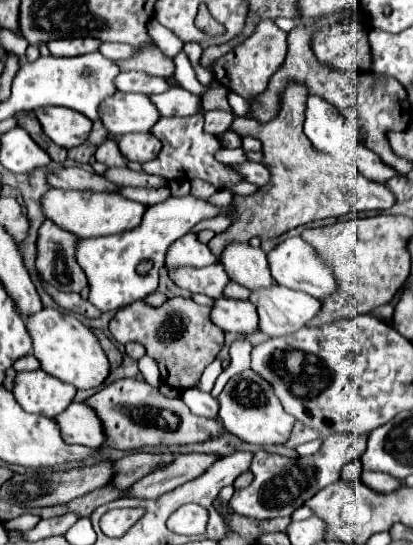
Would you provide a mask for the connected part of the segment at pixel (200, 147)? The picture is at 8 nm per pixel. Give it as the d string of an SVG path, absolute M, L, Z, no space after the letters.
M193 114L185 118L159 118L155 126L151 128L151 132L163 142L163 148L155 160L143 164L143 172L161 176L165 180L201 178L201 180L211 182L215 188L227 188L231 184L241 182L241 178L235 172L231 172L229 168L225 168L213 158L213 154L221 148L221 144L217 136L207 134L203 130L203 114Z

